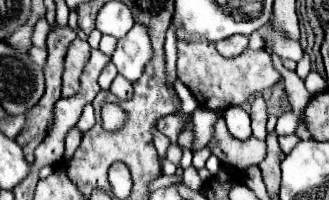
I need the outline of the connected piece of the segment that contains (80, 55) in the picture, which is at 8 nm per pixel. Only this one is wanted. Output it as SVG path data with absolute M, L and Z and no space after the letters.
M74 40L68 48L66 54L66 64L64 64L64 84L62 84L62 98L74 96L80 88L80 74L84 70L84 64L88 62L90 56L90 44L82 40Z

